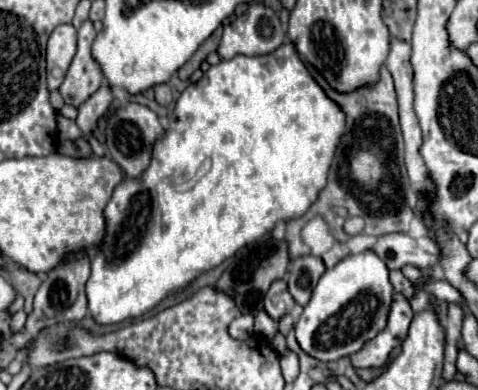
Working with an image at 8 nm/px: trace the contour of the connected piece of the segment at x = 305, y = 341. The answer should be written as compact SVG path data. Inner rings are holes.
M364 251L348 255L336 267L324 271L310 301L304 305L304 311L294 325L300 349L322 363L356 353L362 349L364 341L376 337L376 333L384 329L392 303L392 291L388 267L380 261L380 257L376 257L376 253Z

